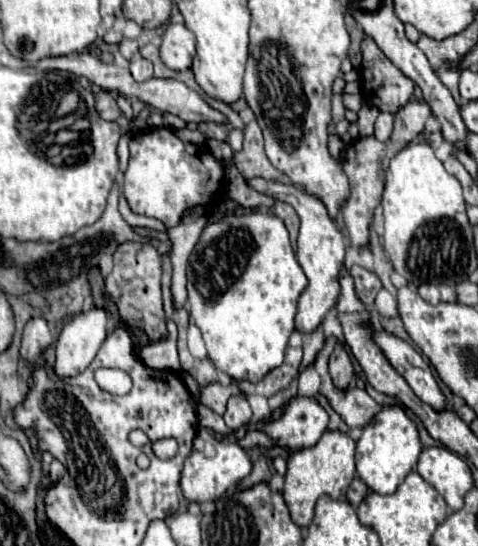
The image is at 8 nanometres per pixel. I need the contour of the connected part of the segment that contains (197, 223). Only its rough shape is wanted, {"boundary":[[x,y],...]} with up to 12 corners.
{"boundary":[[189,211],[167,229],[173,251],[173,309],[187,301],[187,259],[201,237],[207,215]]}

